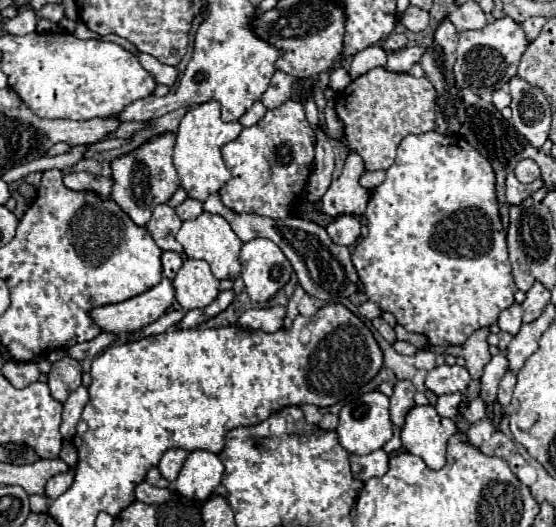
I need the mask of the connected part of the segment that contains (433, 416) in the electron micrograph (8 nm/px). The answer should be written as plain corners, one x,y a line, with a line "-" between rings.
414,406
408,410
400,430
402,446
420,456
430,468
438,470
446,462
446,442
458,432
454,420
442,418
434,406

